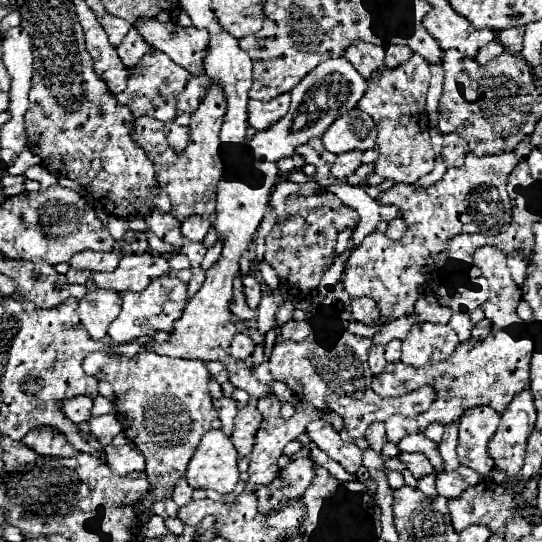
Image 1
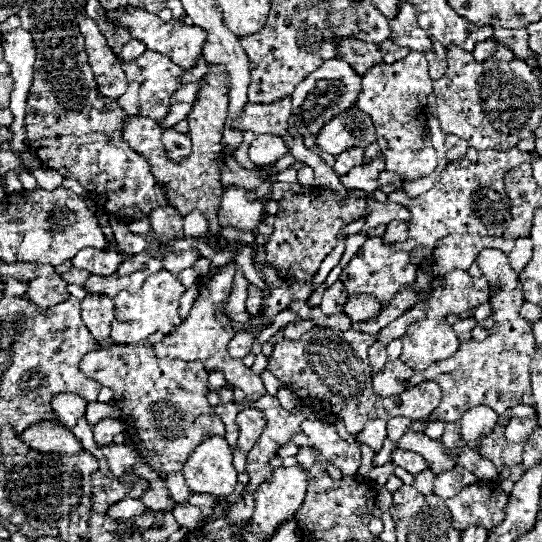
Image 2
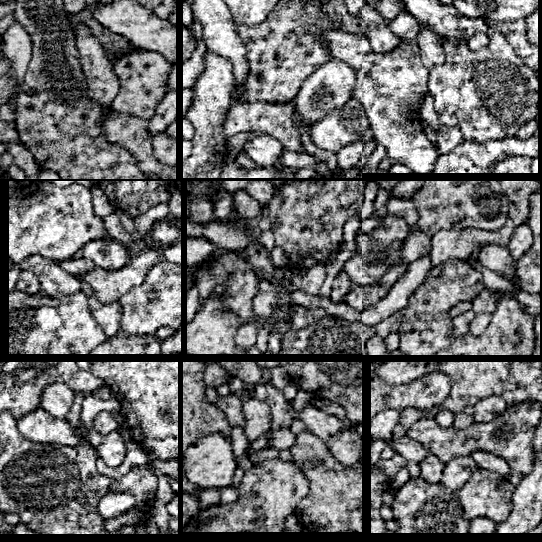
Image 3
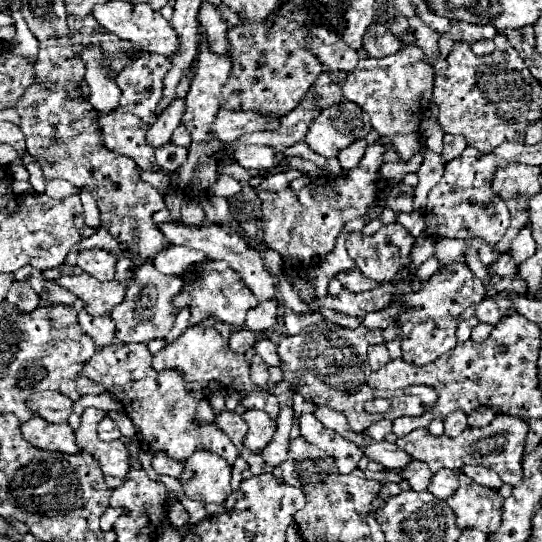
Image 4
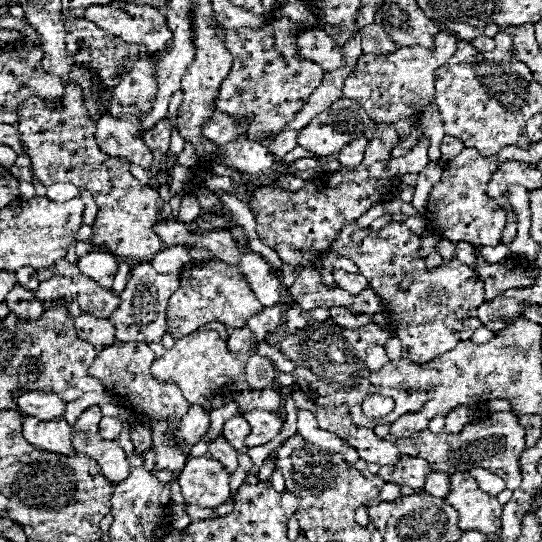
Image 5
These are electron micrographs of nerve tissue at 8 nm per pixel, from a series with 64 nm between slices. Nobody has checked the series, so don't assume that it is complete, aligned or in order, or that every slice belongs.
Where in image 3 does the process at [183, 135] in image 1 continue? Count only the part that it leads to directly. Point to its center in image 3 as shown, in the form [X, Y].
[170, 152]

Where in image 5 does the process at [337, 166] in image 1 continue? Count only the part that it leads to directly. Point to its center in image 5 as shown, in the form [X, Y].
[352, 155]

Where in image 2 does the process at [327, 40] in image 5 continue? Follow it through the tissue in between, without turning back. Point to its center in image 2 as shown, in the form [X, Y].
[360, 55]

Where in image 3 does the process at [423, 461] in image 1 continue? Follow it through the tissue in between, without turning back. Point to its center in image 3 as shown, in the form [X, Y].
[412, 451]

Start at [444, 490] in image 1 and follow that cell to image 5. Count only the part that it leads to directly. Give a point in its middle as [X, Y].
[438, 484]

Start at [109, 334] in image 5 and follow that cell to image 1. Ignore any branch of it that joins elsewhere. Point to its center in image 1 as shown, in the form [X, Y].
[97, 310]

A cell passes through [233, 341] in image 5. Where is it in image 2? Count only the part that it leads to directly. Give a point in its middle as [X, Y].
[239, 347]

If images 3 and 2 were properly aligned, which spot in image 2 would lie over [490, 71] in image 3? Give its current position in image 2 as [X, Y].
[495, 79]

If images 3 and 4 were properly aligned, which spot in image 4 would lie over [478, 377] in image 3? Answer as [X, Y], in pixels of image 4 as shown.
[468, 387]

